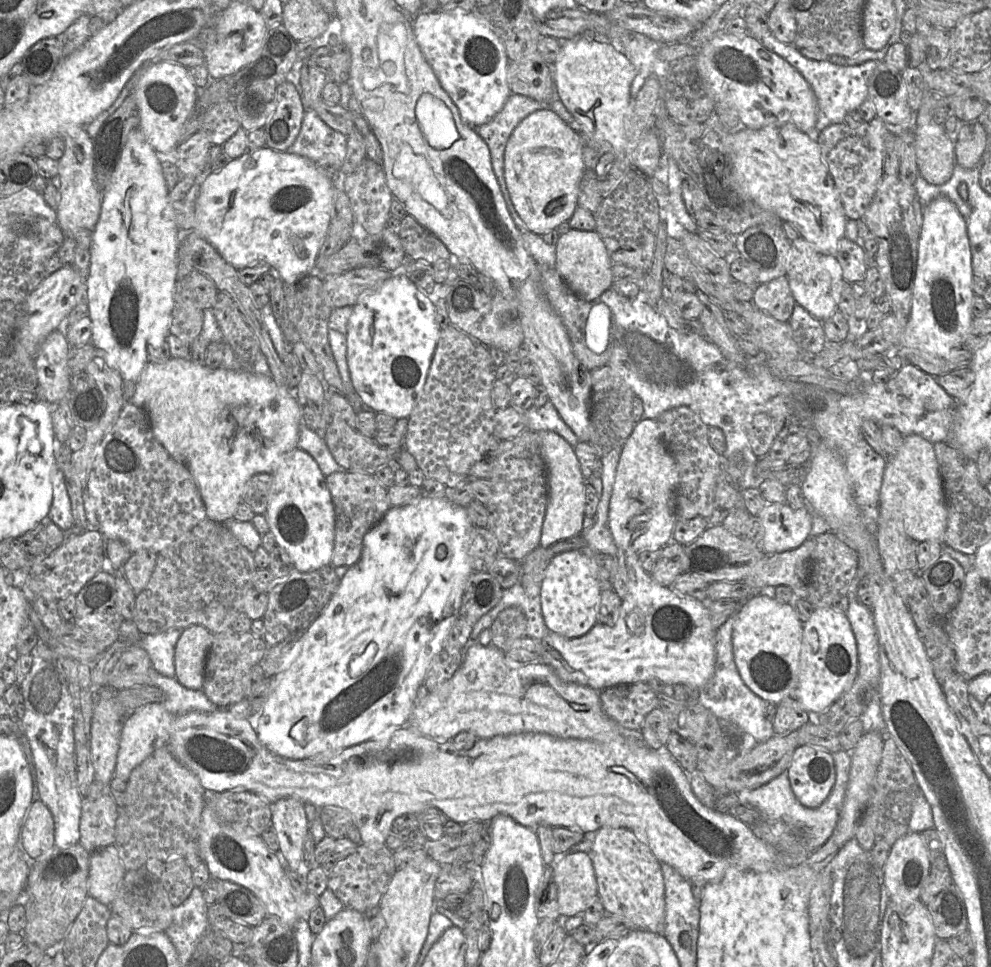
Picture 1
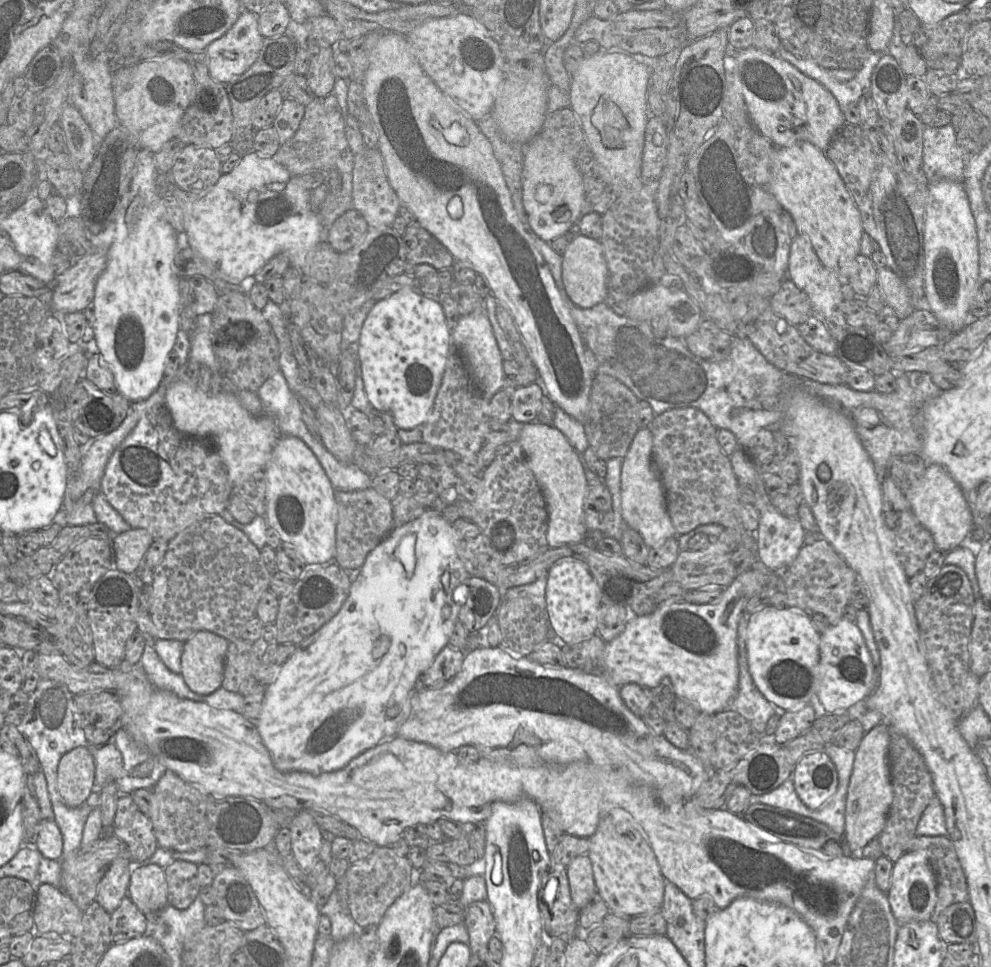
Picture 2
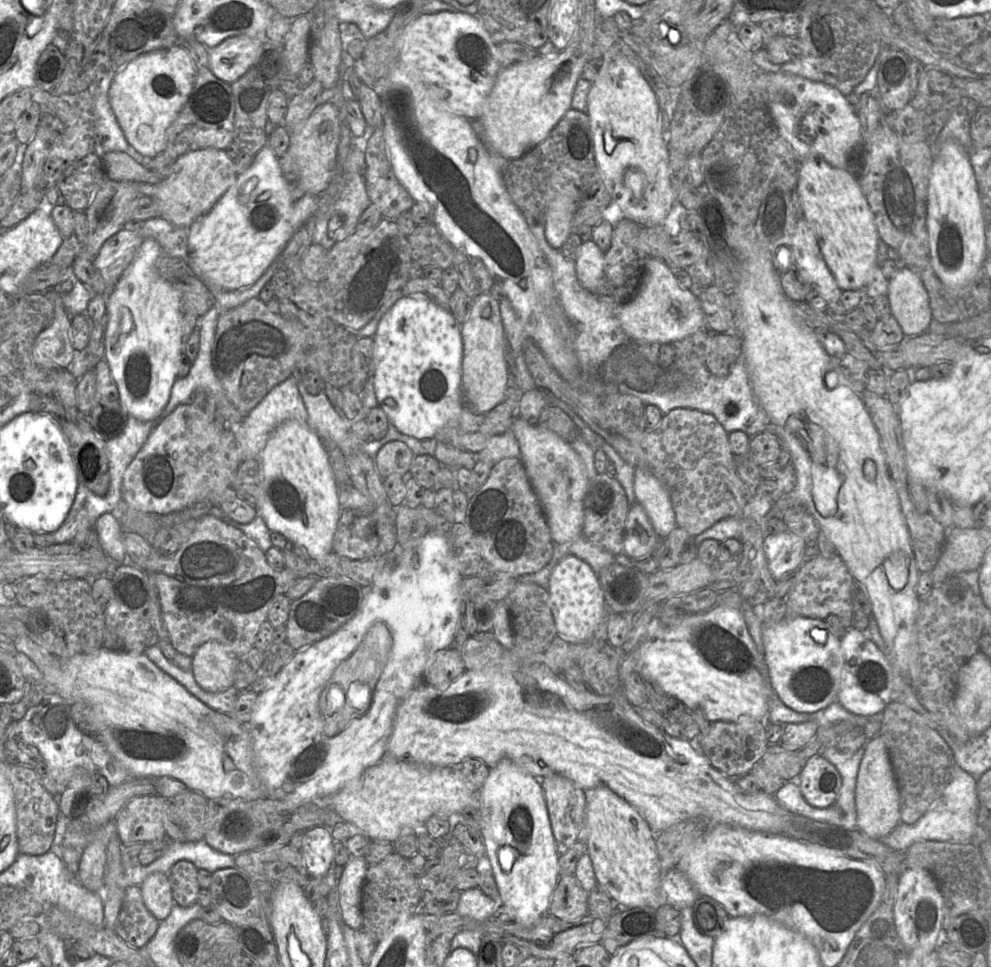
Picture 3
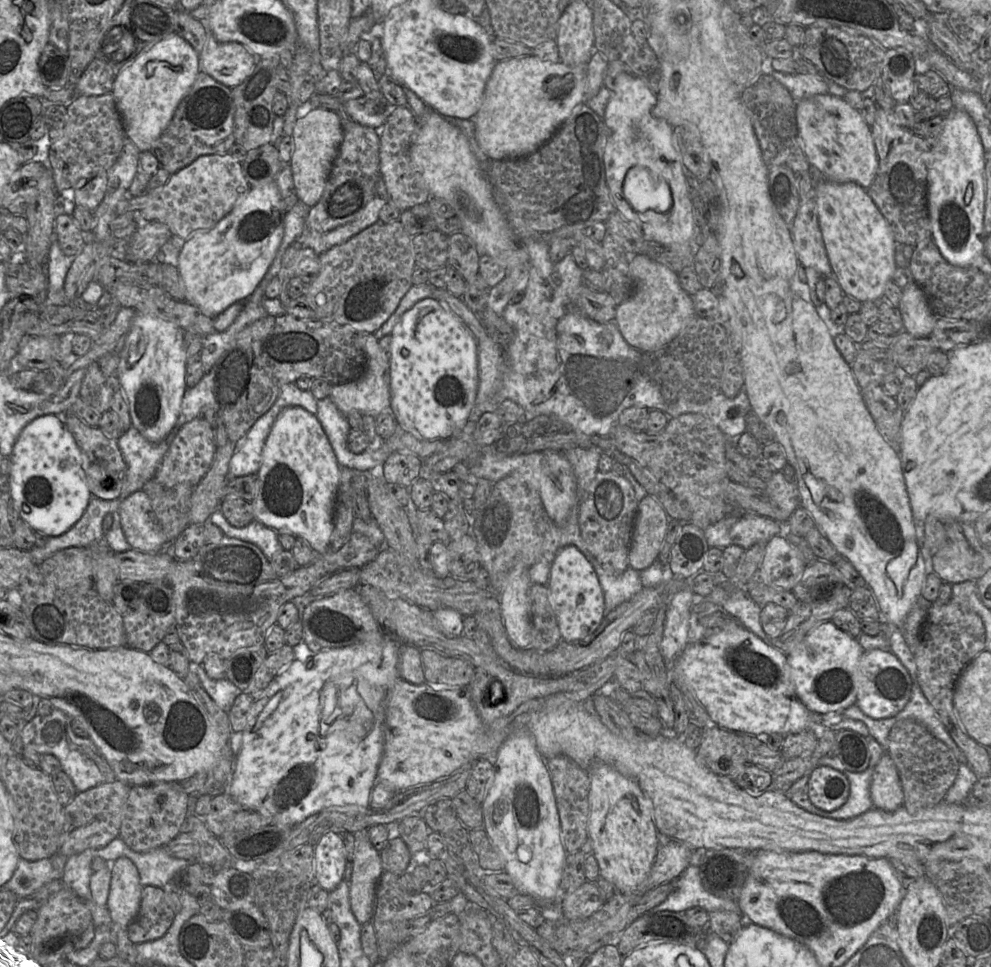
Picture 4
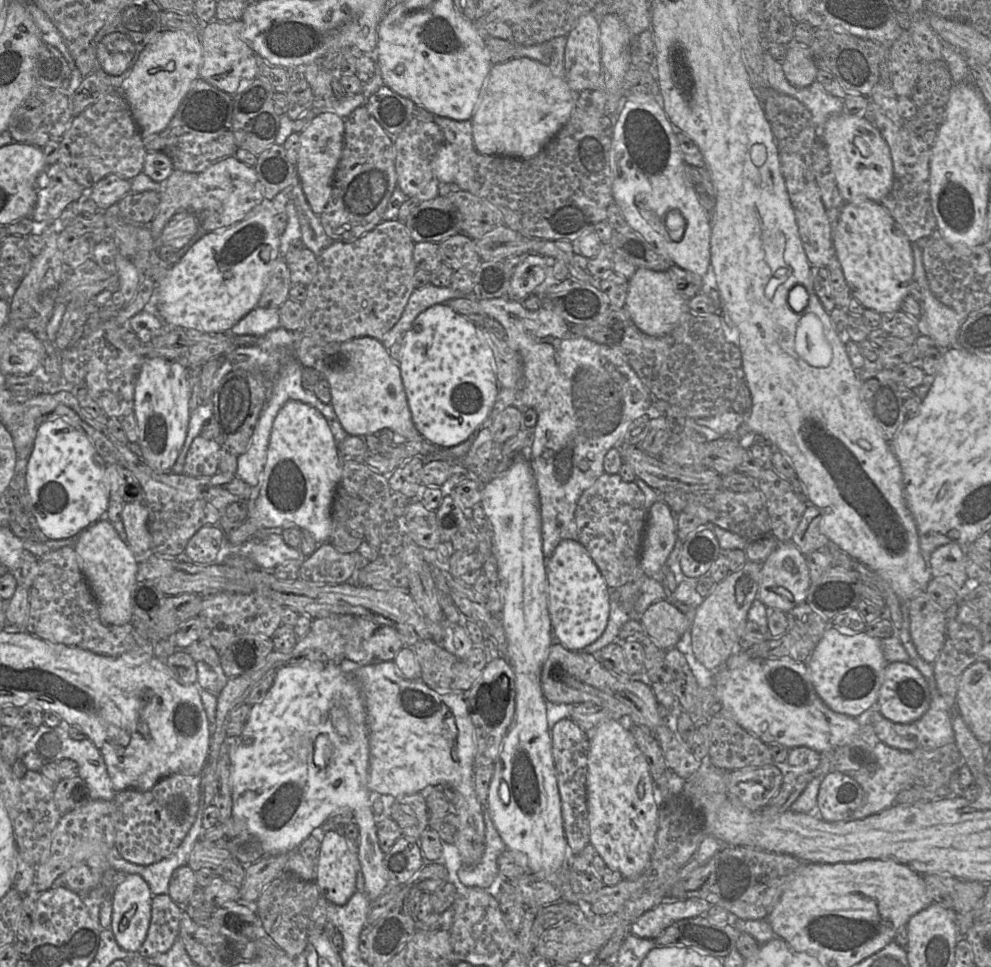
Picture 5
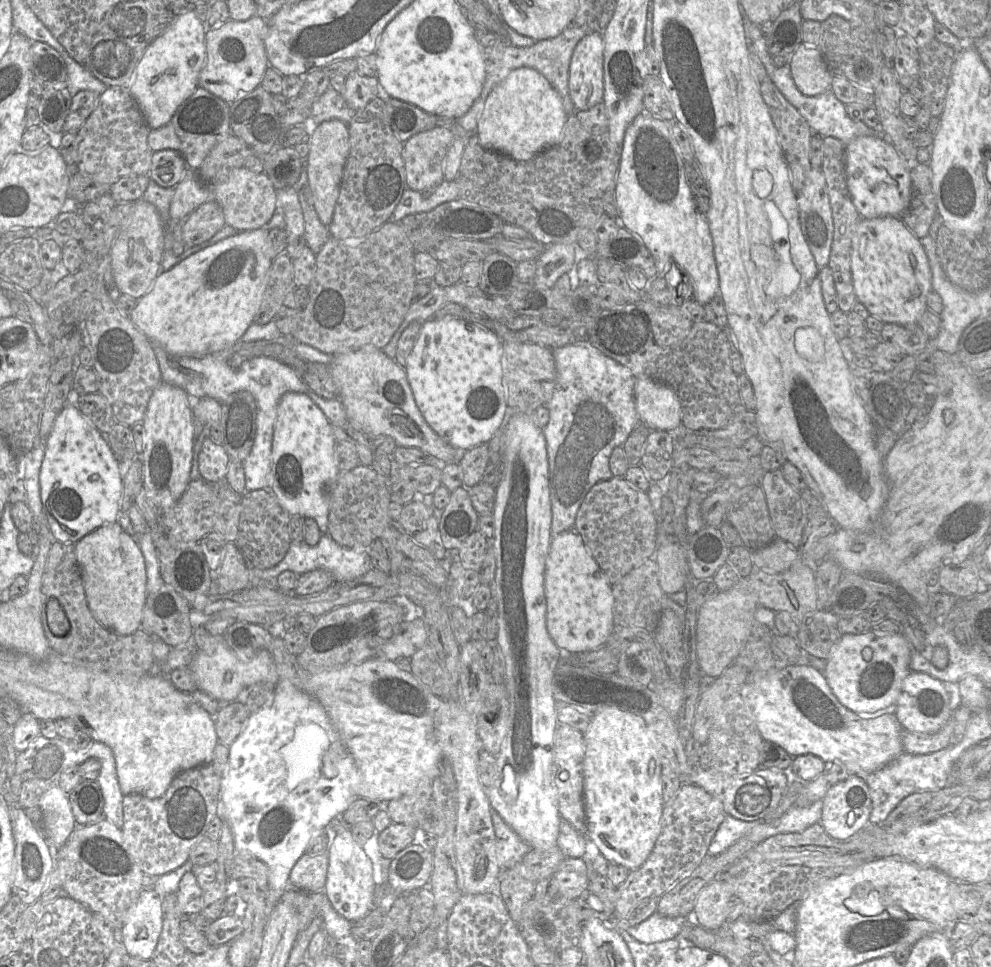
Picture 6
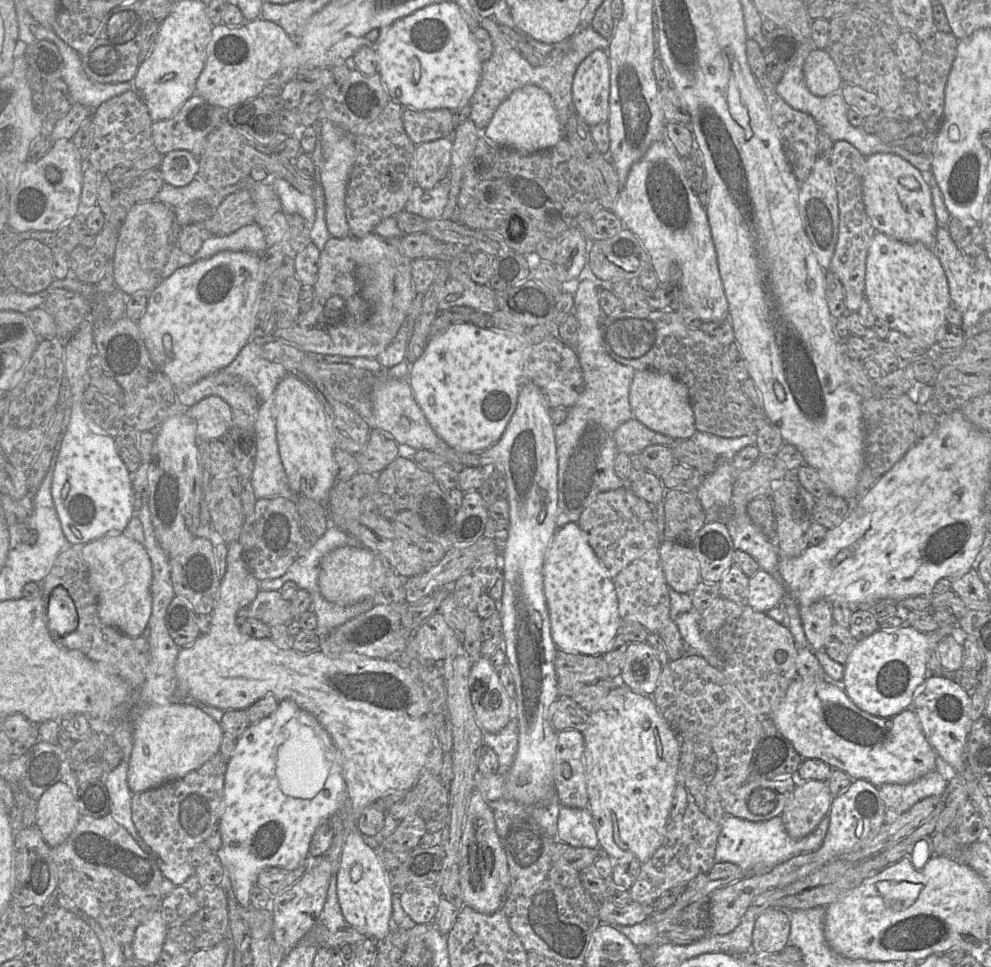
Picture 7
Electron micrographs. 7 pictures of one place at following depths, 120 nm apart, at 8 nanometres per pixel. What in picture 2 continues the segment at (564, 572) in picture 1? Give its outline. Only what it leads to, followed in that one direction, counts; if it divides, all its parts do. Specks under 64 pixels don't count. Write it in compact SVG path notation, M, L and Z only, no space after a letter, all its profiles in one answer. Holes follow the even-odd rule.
M563 557L550 567L545 599L548 622L566 644L579 643L597 633L602 595L588 565L582 560Z

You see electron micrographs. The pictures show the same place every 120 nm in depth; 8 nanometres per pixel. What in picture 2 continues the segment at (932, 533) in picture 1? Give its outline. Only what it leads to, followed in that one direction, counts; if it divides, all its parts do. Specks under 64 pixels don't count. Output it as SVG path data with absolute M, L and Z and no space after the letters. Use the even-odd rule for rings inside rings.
M926 464L924 472L905 496L918 521L931 533L936 550L946 553L963 545L972 524L972 515L963 490L939 464Z

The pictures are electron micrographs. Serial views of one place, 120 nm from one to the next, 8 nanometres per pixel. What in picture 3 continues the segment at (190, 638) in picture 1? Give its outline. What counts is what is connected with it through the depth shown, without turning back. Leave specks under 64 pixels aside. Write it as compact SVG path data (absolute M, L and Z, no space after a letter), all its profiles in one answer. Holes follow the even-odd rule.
M217 641L203 643L192 656L191 672L205 691L220 692L233 686L236 655Z

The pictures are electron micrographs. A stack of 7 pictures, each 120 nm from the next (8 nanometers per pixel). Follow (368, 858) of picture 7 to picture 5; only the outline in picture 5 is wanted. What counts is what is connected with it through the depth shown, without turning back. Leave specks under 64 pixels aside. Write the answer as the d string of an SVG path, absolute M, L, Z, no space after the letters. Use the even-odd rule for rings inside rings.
M325 830L320 841L314 883L328 902L345 905L356 891L357 854L349 849L344 833Z

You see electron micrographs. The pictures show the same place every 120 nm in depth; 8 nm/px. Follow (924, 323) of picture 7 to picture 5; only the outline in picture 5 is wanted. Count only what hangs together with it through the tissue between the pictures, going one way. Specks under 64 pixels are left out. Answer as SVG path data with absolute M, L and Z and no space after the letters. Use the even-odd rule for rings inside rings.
M845 203L833 228L834 254L839 260L851 296L865 309L879 314L900 311L914 281L912 243L880 203Z

